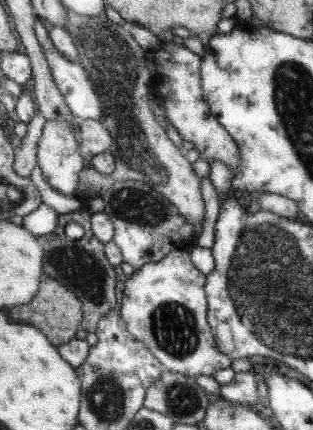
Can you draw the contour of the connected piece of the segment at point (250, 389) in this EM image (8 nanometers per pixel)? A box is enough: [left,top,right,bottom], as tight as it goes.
[220,370,258,409]

